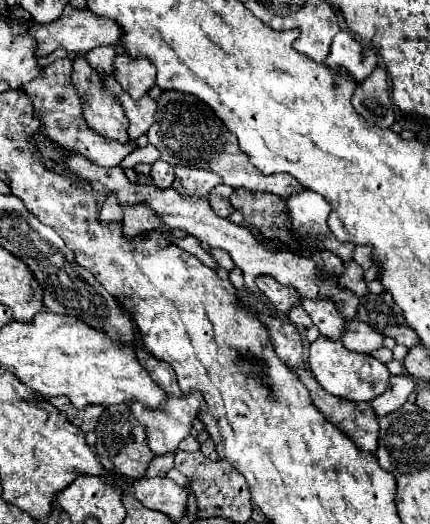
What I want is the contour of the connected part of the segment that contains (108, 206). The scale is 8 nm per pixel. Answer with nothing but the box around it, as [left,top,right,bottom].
[98,197,123,225]

